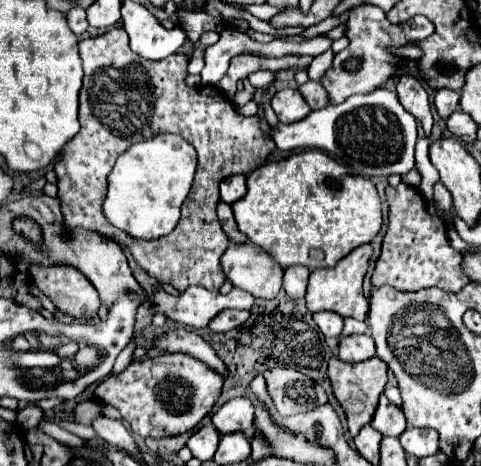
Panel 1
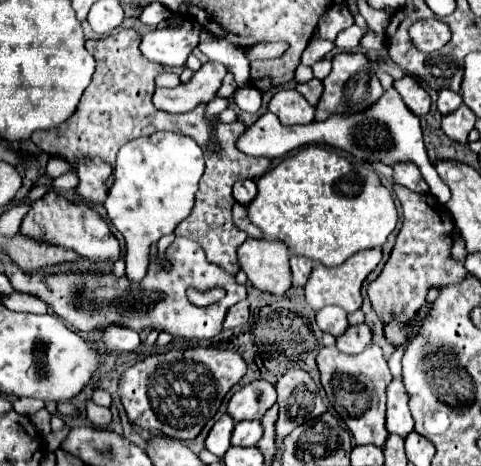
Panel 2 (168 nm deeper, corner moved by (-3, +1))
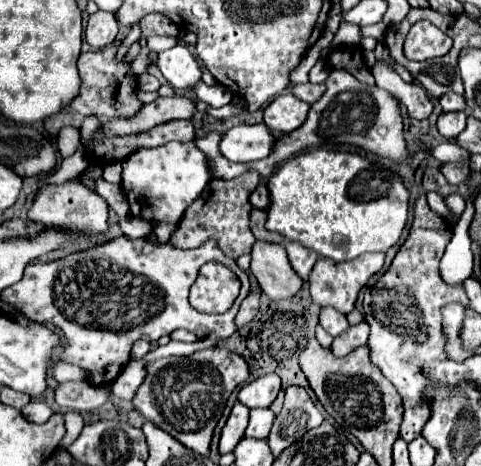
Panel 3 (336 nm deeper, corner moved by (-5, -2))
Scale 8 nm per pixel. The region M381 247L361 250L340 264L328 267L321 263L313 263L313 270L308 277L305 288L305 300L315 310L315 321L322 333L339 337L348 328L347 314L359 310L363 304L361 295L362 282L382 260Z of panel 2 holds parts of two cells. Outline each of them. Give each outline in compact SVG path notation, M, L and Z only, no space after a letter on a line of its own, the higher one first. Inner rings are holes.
M381 247L361 250L357 254L353 254L340 264L340 266L328 267L321 263L313 263L313 270L308 277L305 288L305 300L315 311L334 305L343 308L347 314L351 314L359 310L363 304L361 295L362 282L367 278L382 260Z
M334 305L315 311L315 321L322 333L339 337L348 328L347 313L343 308Z

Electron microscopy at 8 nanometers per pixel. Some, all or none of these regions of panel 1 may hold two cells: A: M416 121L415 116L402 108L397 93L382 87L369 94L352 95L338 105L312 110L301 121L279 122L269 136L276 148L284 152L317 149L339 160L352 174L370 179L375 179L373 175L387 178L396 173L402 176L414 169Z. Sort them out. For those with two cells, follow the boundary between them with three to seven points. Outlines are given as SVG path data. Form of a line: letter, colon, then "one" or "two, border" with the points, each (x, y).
A: one

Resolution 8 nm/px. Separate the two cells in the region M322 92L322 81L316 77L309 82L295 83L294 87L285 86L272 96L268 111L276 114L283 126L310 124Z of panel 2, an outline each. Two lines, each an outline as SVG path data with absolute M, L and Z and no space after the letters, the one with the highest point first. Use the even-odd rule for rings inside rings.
M312 77L309 82L295 83L295 90L300 92L301 96L304 96L308 100L312 107L315 107L320 101L323 92L322 81L316 77Z
M293 86L277 89L268 104L268 111L276 114L283 126L289 127L310 124L315 115L315 107Z

